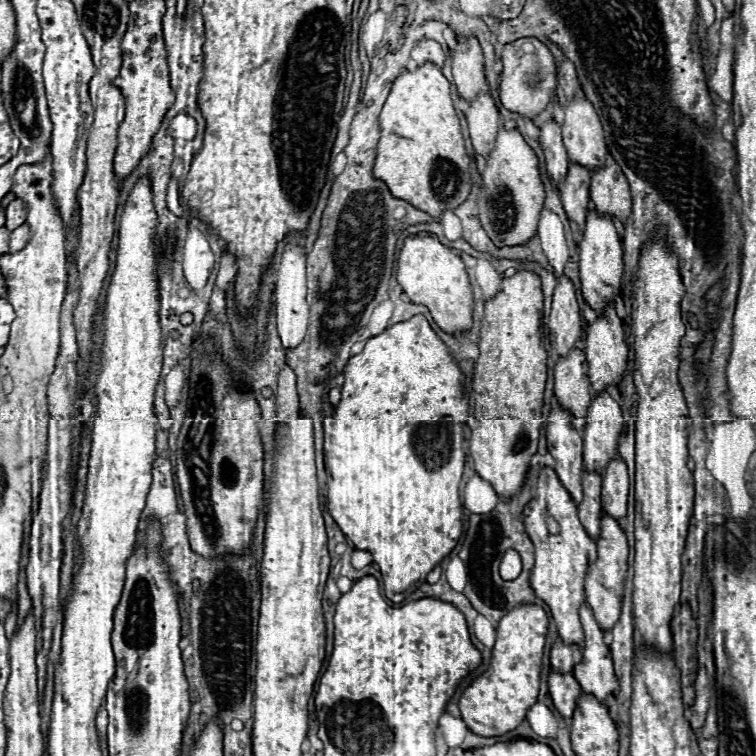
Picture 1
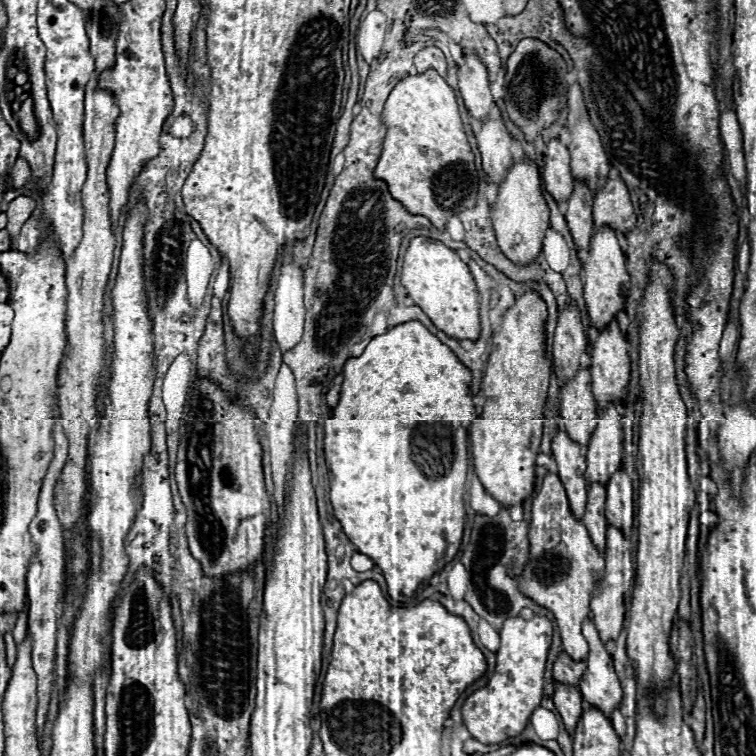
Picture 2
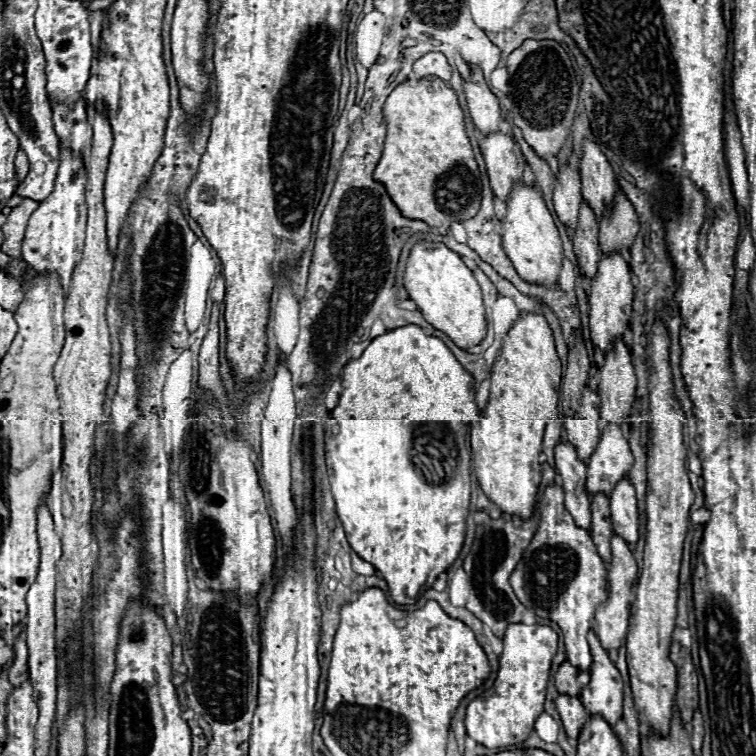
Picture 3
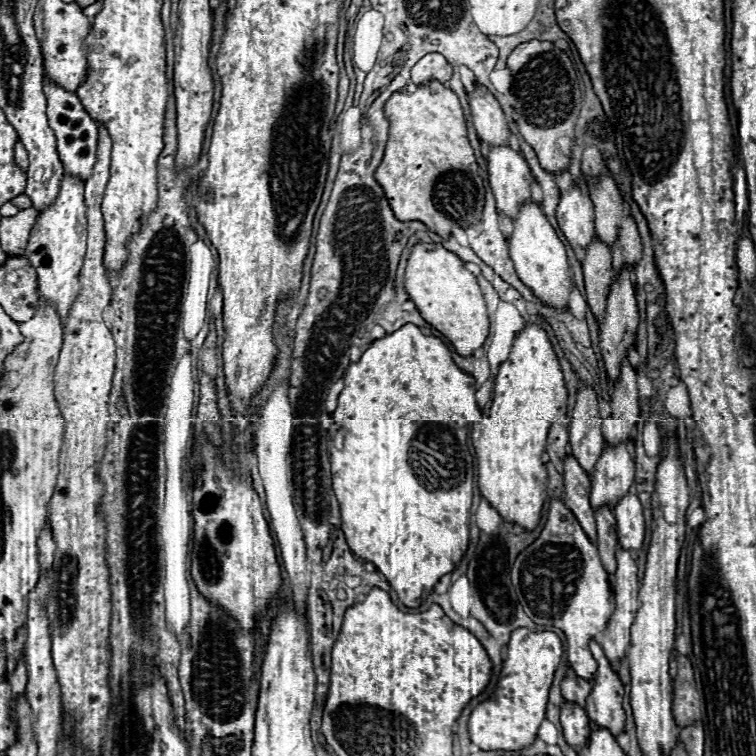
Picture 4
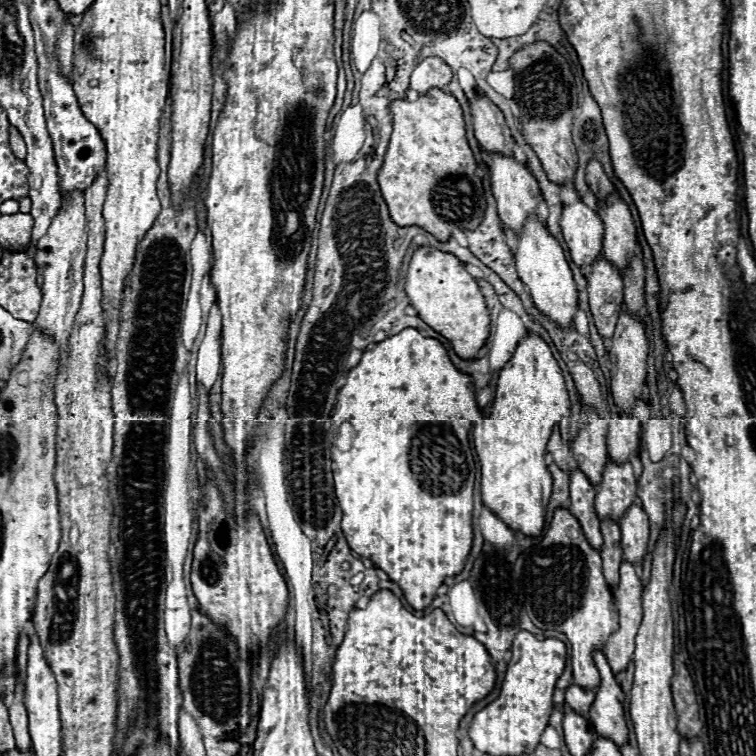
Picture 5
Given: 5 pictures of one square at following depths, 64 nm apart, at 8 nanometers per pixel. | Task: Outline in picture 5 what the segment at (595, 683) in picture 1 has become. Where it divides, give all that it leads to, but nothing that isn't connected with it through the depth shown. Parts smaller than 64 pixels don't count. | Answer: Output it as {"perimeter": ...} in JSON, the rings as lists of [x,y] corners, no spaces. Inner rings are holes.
{"perimeter":[[[594,650],[594,660],[600,670],[602,682],[596,690],[596,698],[590,706],[588,718],[594,724],[596,732],[614,740],[618,746],[622,746],[628,740],[628,728],[626,728],[626,718],[624,718],[624,692],[620,684],[614,678],[614,672],[608,666],[606,656],[600,650]]]}

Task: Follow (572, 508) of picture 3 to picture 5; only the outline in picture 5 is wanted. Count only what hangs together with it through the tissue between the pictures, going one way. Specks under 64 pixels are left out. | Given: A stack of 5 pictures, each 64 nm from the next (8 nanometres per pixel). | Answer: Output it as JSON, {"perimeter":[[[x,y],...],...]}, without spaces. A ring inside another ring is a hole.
{"perimeter":[[[580,468],[570,472],[570,512],[578,518],[588,542],[600,550],[602,548],[602,534],[600,534],[600,520],[594,510],[594,486],[584,476]]]}

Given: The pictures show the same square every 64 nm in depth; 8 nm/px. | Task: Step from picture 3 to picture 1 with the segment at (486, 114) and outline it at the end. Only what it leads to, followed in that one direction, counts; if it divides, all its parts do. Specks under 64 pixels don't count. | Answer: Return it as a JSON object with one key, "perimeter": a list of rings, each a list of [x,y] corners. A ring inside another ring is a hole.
{"perimeter":[[[456,36],[456,44],[450,50],[450,58],[456,88],[464,98],[476,98],[478,92],[488,92],[482,54],[474,38]]]}

